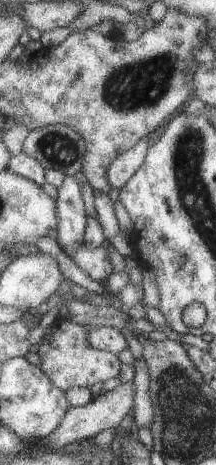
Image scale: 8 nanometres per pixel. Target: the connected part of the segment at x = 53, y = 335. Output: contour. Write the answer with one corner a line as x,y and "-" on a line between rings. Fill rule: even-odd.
59,318
44,329
44,334
38,342
38,355
41,364
39,367
48,376
50,382
60,390
80,388
80,386
92,386
96,382
118,376
120,361
115,354
100,352
92,348
87,342
87,334
90,326
77,318
76,322

